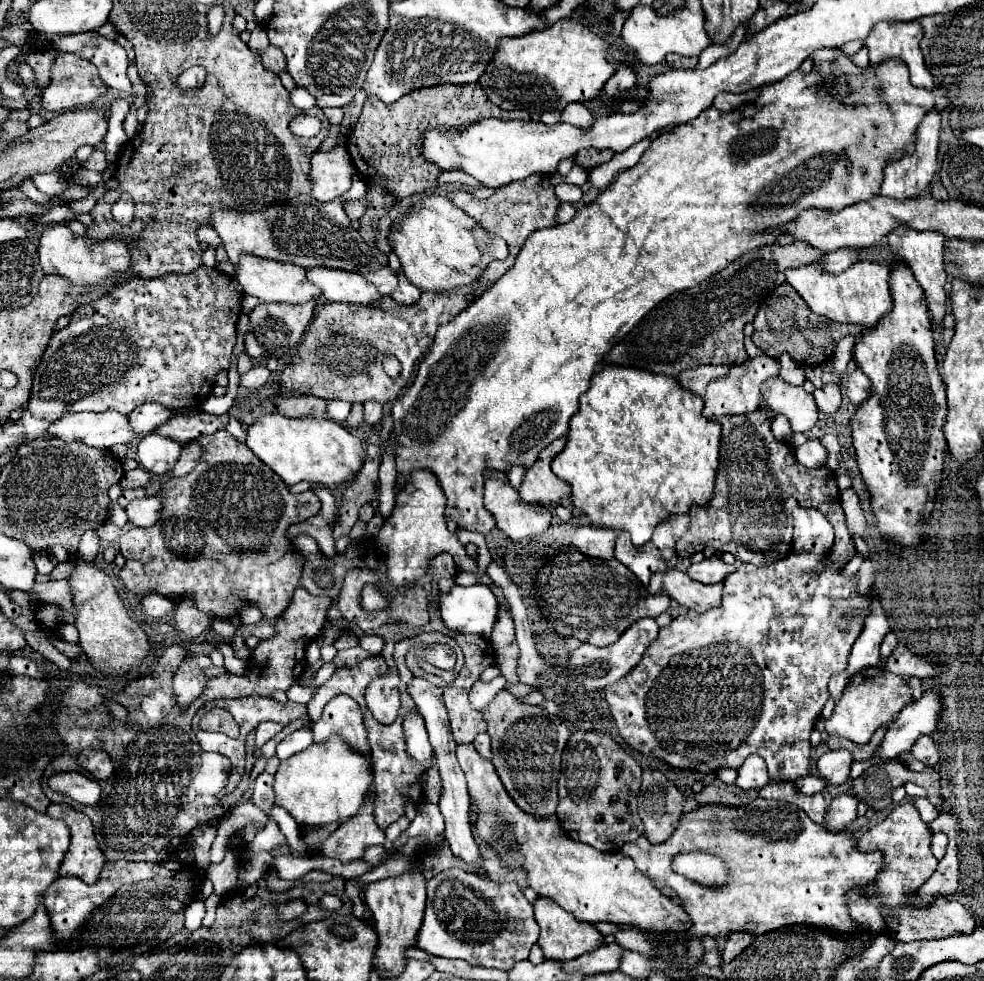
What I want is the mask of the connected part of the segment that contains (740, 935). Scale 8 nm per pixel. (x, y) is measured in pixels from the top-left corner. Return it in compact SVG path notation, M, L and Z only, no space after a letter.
M731 932L725 940L723 940L723 950L721 950L721 958L723 962L731 962L731 958L735 958L743 948L747 948L753 942L753 936L747 932Z

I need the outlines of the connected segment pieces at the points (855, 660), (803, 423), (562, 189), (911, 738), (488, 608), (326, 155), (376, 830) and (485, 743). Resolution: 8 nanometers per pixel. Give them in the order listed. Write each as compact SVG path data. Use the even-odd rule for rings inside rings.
M871 592L871 594L875 596L875 606L871 606L871 610L873 610L871 618L867 618L867 626L863 628L859 642L855 642L855 646L851 648L849 666L847 666L849 676L855 676L861 670L879 664L879 660L881 660L879 646L881 646L885 634L889 632L889 622L877 600L877 594L875 592Z
M769 378L769 382L763 382L761 386L761 398L773 414L783 414L789 420L791 434L809 432L817 422L817 406L815 406L813 394L805 392L803 386L791 386L779 378Z
M562 184L555 186L555 194L561 202L569 202L569 204L579 204L581 196L583 196L581 187L575 185L562 186Z
M925 692L921 700L905 706L895 722L885 732L883 742L879 744L877 758L897 758L901 752L911 750L915 740L921 734L931 734L937 728L937 714L941 710L941 700L937 692Z
M473 584L473 586L455 586L453 592L441 596L441 618L445 620L449 630L463 632L463 634L479 634L481 638L491 638L493 626L497 622L499 614L499 602L493 596L493 592L483 586L483 584Z
M345 148L331 152L315 152L311 158L311 196L319 202L331 202L341 198L351 188L351 176L355 166Z
M375 790L367 794L359 812L347 818L323 844L321 852L341 862L363 858L363 850L371 844L383 844L383 830L375 824L373 814Z
M487 732L480 733L473 744L475 744L475 748L479 750L479 753L483 754L483 757L487 758L487 760L492 759L491 739Z

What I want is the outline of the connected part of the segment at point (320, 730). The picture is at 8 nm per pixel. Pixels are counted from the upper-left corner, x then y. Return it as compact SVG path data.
M337 694L327 702L319 722L313 722L313 736L317 744L327 742L331 736L341 736L355 752L371 760L367 728L363 724L363 710L347 694Z

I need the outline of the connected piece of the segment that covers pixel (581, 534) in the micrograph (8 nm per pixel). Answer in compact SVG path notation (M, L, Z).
M579 526L573 534L573 546L593 558L613 558L613 548L617 540L615 528L605 526Z

